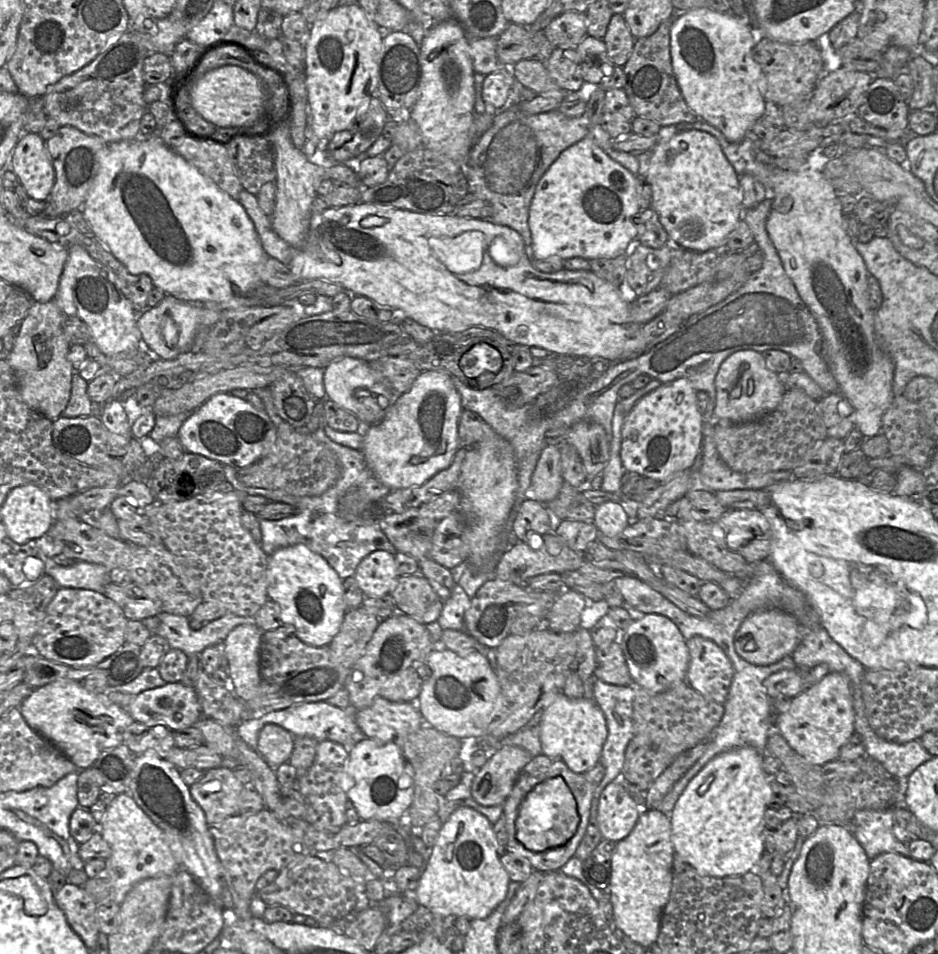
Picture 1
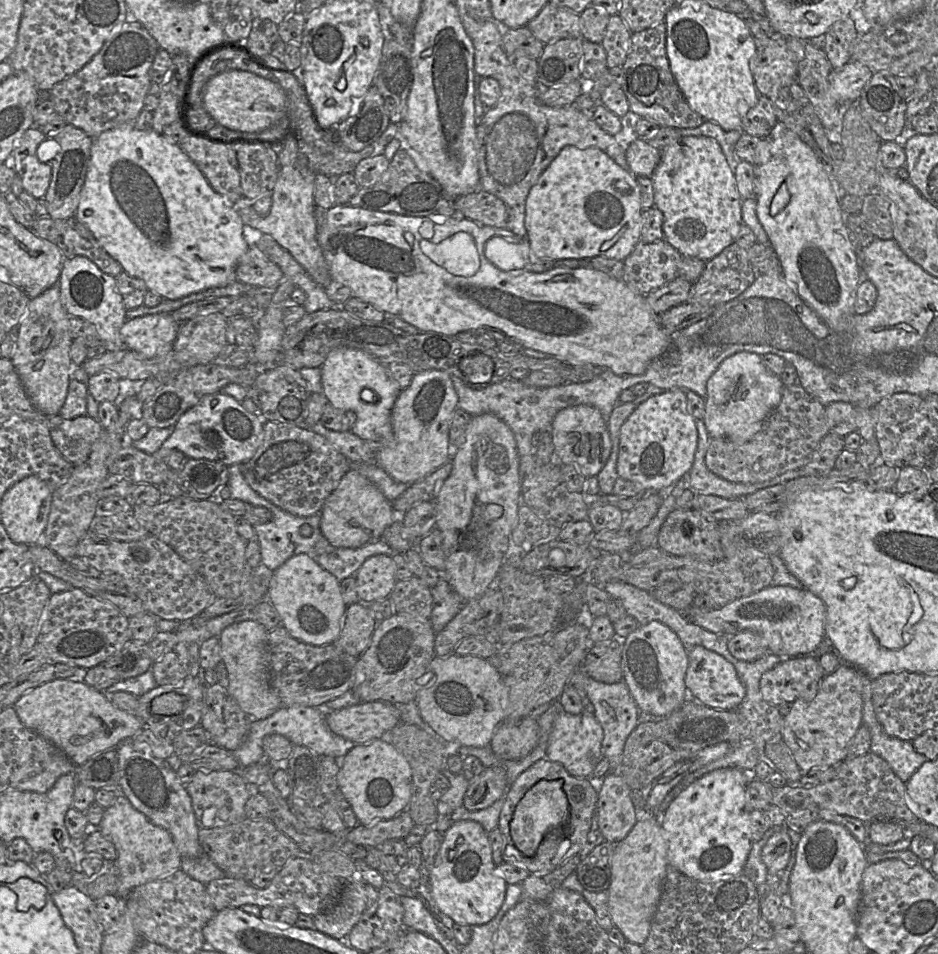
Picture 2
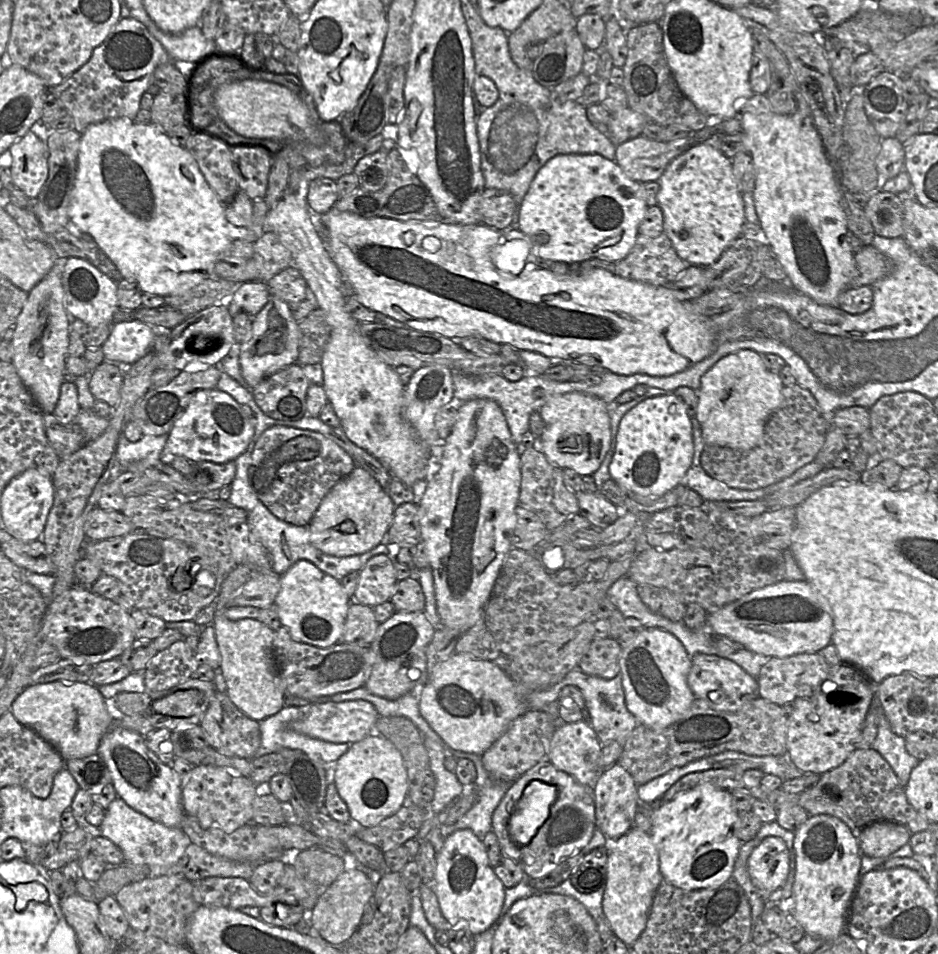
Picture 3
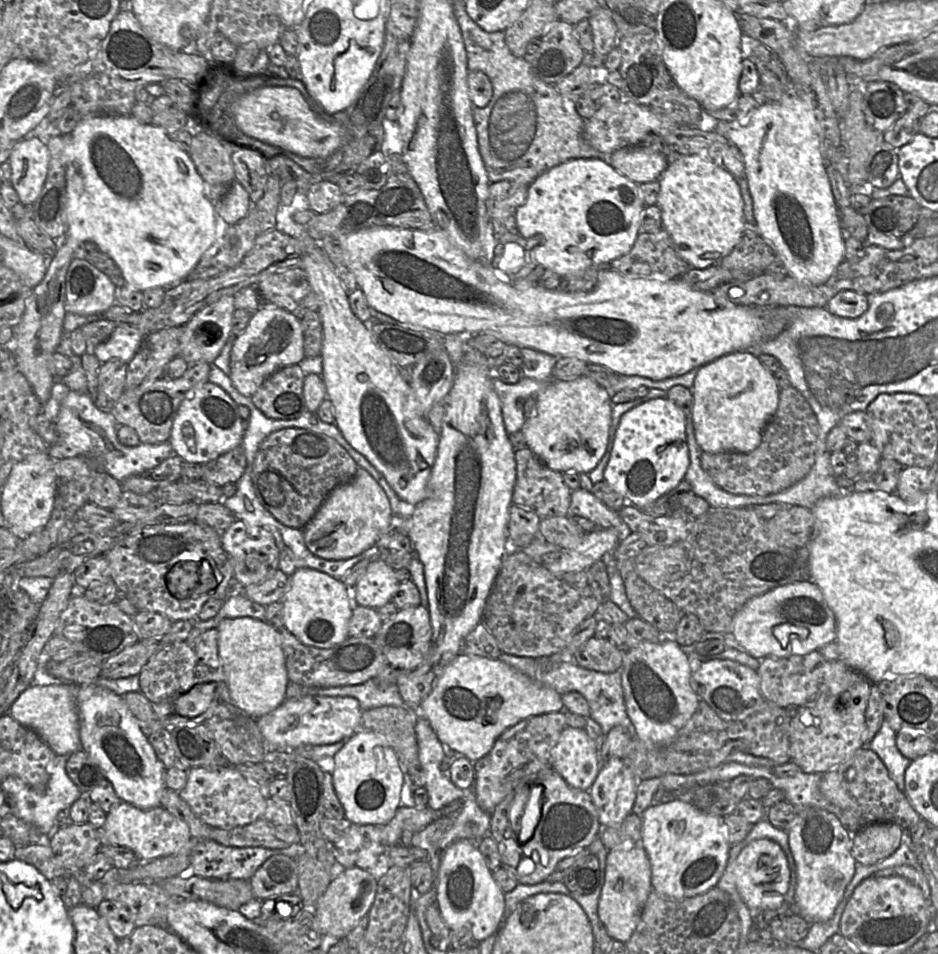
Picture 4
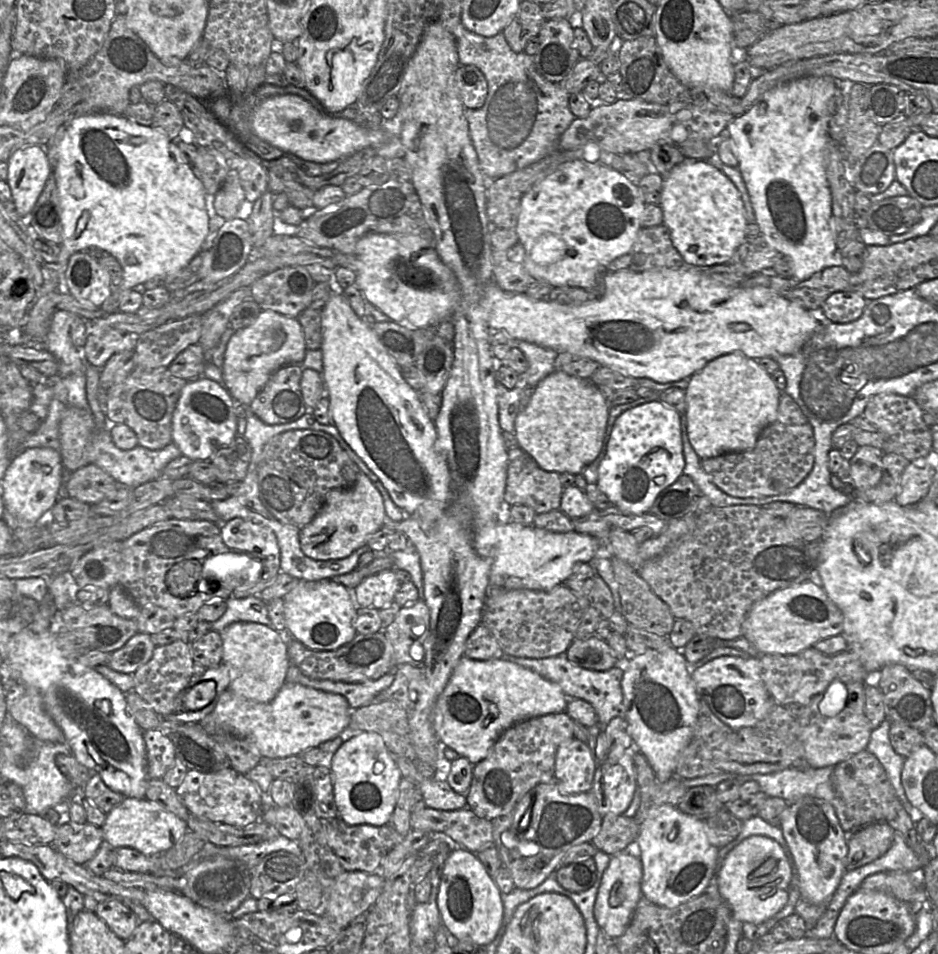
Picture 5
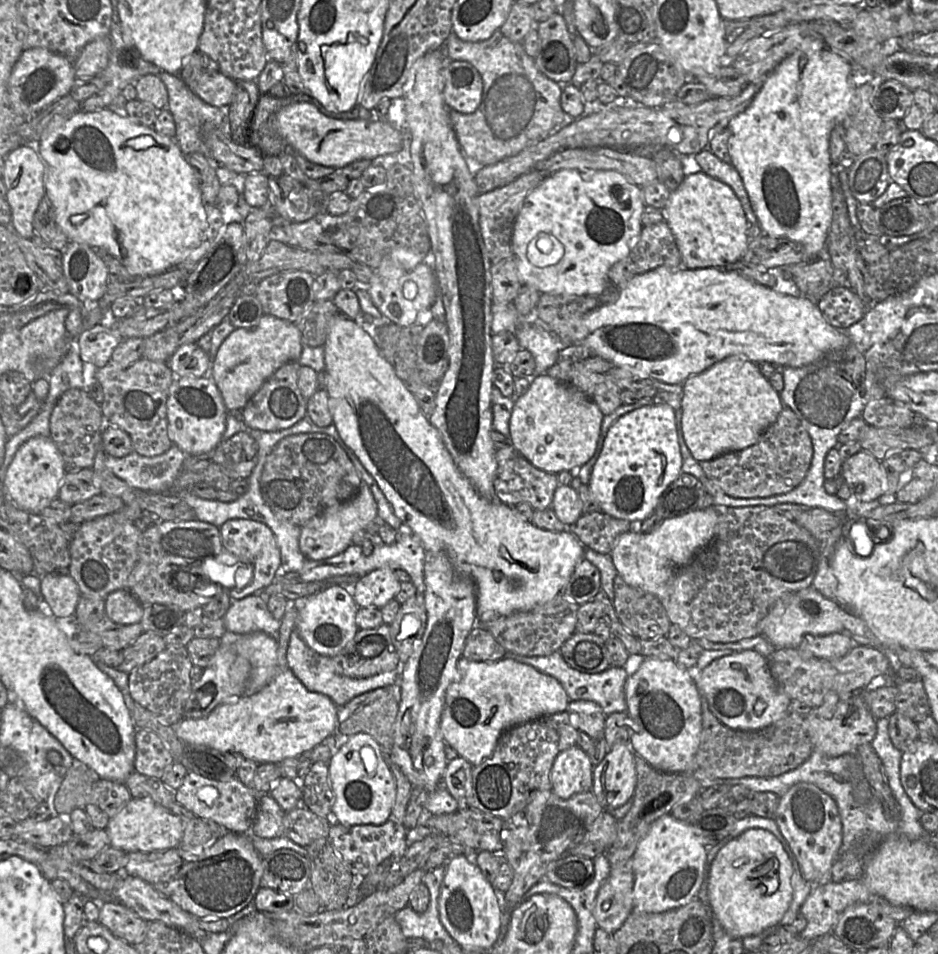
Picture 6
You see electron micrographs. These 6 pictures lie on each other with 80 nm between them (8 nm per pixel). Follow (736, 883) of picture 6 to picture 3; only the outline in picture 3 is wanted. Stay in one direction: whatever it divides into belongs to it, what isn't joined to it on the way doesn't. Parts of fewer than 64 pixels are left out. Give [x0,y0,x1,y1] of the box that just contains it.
[747,836,789,899]

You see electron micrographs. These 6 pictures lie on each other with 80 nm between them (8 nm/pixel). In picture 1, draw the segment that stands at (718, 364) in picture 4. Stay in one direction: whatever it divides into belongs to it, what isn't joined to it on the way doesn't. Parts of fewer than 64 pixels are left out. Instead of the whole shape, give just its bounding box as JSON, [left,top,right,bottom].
[713,350,785,423]

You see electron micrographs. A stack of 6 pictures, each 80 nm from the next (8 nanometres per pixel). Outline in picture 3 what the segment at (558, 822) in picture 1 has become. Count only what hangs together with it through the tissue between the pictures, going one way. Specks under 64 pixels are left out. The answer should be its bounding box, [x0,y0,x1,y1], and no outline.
[509,780,557,846]

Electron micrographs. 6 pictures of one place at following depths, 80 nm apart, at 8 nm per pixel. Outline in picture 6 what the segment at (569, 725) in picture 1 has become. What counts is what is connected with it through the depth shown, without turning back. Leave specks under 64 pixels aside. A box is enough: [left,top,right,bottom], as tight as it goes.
[551,745,594,799]

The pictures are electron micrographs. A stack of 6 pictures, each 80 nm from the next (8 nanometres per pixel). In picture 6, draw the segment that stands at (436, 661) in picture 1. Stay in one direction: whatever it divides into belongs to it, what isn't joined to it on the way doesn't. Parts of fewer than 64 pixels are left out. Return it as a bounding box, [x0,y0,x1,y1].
[440,656,569,767]

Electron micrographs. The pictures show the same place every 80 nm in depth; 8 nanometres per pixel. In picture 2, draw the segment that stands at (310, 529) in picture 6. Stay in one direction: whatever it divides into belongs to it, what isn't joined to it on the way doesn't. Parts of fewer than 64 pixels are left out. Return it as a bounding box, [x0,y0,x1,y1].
[320,469,395,548]

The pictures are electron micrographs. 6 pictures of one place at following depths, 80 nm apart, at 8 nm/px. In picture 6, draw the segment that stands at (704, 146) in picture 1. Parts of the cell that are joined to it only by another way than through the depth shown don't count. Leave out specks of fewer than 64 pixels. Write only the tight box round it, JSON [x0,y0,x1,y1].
[664,168,748,268]

